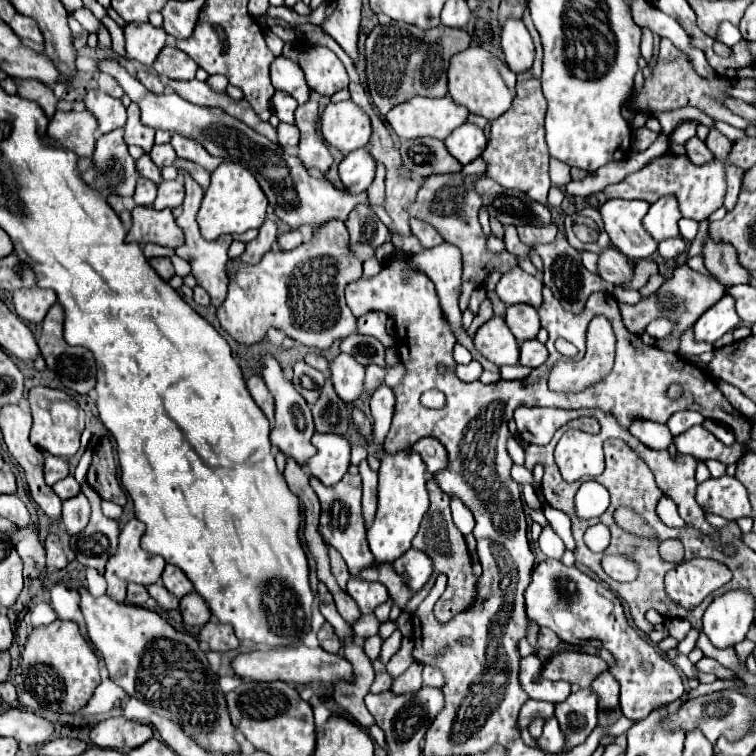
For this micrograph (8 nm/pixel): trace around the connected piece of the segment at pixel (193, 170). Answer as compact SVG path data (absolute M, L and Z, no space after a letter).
M178 160L178 168L186 170L204 190L208 188L208 184L210 184L210 172L206 168L198 166L196 162L188 162L188 160Z

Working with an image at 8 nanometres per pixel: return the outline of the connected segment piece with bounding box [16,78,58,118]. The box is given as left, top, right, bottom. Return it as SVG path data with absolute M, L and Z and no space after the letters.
M16 78L16 86L18 86L18 96L38 102L48 118L54 116L58 98L50 86L42 84L38 80L20 80L20 78Z

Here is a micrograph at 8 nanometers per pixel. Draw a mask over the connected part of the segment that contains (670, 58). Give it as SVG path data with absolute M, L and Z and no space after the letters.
M662 38L660 40L660 56L658 62L652 70L652 78L646 80L642 92L632 94L630 98L630 106L634 112L644 112L644 114L654 114L654 112L664 112L664 110L676 110L682 106L696 106L702 112L706 112L710 118L714 120L722 120L728 122L736 128L748 128L750 124L744 122L744 118L732 114L730 110L726 110L722 98L728 98L728 90L732 88L732 84L726 78L714 78L714 80L706 80L702 76L696 74L692 62L686 58L684 52L680 52L670 40Z

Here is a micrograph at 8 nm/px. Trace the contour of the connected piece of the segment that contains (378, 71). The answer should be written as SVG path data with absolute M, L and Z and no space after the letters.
M390 22L386 26L374 26L366 40L366 78L372 100L382 116L390 112L394 106L408 102L414 96L430 96L442 98L446 96L446 70L448 62L454 54L466 50L470 46L470 36L464 30L452 30L446 26L436 26L432 30L420 30L416 26L408 26L404 22Z

